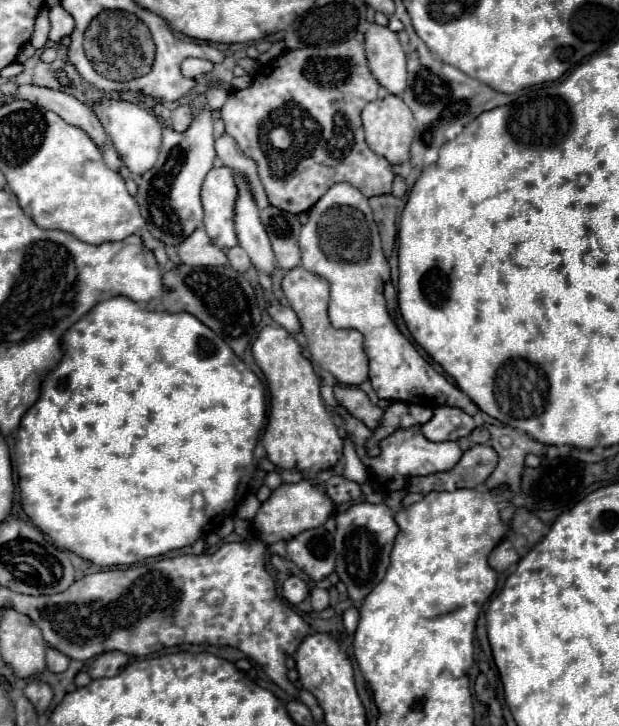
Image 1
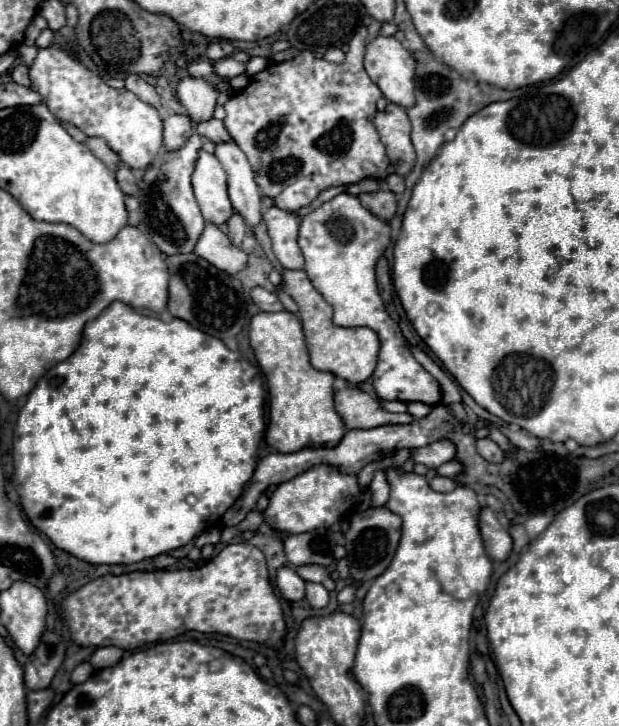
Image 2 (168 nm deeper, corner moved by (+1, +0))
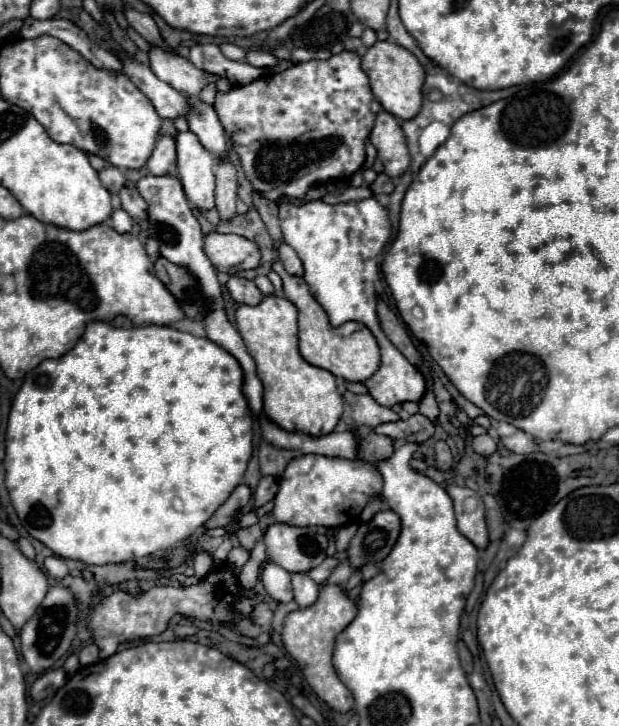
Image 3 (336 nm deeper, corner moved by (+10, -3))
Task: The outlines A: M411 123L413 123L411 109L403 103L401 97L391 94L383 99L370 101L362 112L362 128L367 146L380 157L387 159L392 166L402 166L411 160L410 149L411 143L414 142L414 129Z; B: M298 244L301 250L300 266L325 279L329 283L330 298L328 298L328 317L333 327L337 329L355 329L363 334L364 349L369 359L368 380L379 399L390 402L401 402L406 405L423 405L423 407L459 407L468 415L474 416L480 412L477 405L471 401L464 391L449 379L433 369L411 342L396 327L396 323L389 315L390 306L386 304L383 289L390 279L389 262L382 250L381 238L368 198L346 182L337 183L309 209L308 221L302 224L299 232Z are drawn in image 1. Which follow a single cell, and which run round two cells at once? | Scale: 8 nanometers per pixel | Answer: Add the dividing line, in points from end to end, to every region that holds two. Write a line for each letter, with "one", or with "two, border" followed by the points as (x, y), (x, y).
A: one
B: one

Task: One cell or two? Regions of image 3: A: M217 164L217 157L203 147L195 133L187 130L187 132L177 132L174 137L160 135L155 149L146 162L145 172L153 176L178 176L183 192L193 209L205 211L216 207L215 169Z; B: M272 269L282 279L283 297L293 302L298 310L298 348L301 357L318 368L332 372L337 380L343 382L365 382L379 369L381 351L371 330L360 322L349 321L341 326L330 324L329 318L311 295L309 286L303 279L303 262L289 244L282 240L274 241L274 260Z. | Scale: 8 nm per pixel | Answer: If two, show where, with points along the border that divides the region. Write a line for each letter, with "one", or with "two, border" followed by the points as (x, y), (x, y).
A: two, border (174, 137), (175, 156), (176, 175)
B: two, border (282, 241), (277, 254), (283, 268), (292, 275), (302, 277)

